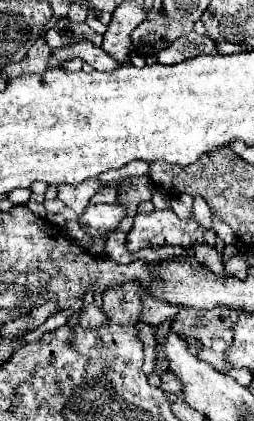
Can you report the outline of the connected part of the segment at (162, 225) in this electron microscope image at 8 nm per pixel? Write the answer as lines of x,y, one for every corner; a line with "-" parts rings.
171,208
157,210
153,214
137,214
133,228
127,236
127,250
137,252
147,246
183,246
191,248
201,242
205,228
201,228
193,218
179,220

